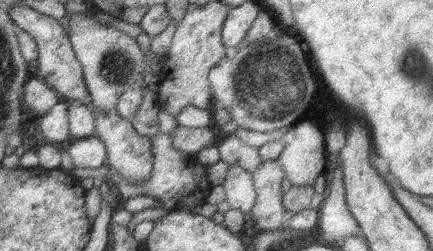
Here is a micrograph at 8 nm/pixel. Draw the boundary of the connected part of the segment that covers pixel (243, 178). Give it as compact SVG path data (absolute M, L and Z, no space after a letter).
M228 166L222 186L224 186L224 196L230 208L240 210L248 218L256 202L256 188L254 188L252 176L238 166Z

